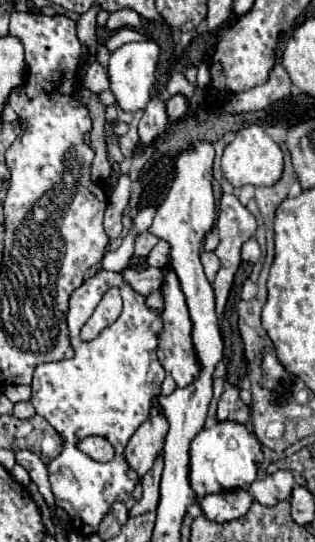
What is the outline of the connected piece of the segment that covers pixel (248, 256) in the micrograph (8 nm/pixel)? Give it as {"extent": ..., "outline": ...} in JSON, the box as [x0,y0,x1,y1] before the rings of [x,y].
{"extent":[242,239,260,263],"outline":[[[248,239],[244,245],[242,245],[242,259],[248,261],[248,263],[256,263],[260,259],[260,247],[256,243],[256,239]]]}

